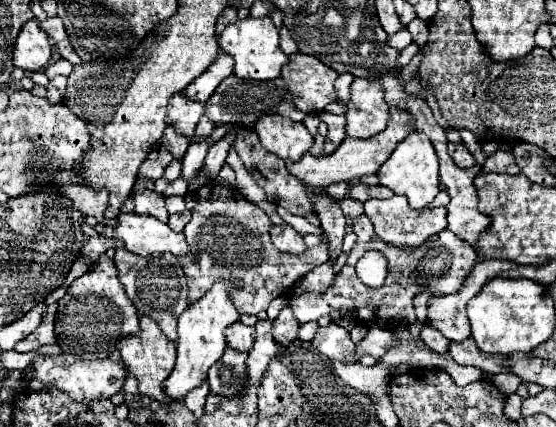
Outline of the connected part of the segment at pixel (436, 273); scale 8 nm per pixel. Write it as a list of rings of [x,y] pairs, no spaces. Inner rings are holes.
[[[361,214],[359,218],[353,220],[353,232],[357,234],[357,242],[355,242],[353,250],[349,252],[349,258],[347,258],[345,266],[341,268],[341,272],[335,274],[329,290],[323,294],[305,292],[301,296],[289,298],[289,306],[293,308],[295,318],[299,322],[315,322],[315,320],[319,320],[319,316],[325,316],[325,314],[331,316],[333,312],[341,312],[341,314],[349,312],[359,324],[367,324],[367,326],[377,324],[377,326],[387,328],[387,326],[393,326],[395,322],[409,326],[415,322],[413,298],[419,292],[429,288],[435,296],[457,294],[463,288],[467,274],[477,264],[475,248],[471,244],[463,242],[459,236],[451,234],[449,230],[431,236],[427,242],[423,242],[423,246],[417,246],[415,250],[395,248],[395,246],[383,244],[377,238],[377,234],[373,232],[371,220],[365,214]],[[367,250],[383,252],[387,262],[389,262],[389,274],[387,274],[387,280],[381,288],[367,288],[357,278],[356,264],[359,258],[363,256],[363,252],[367,252]]]

